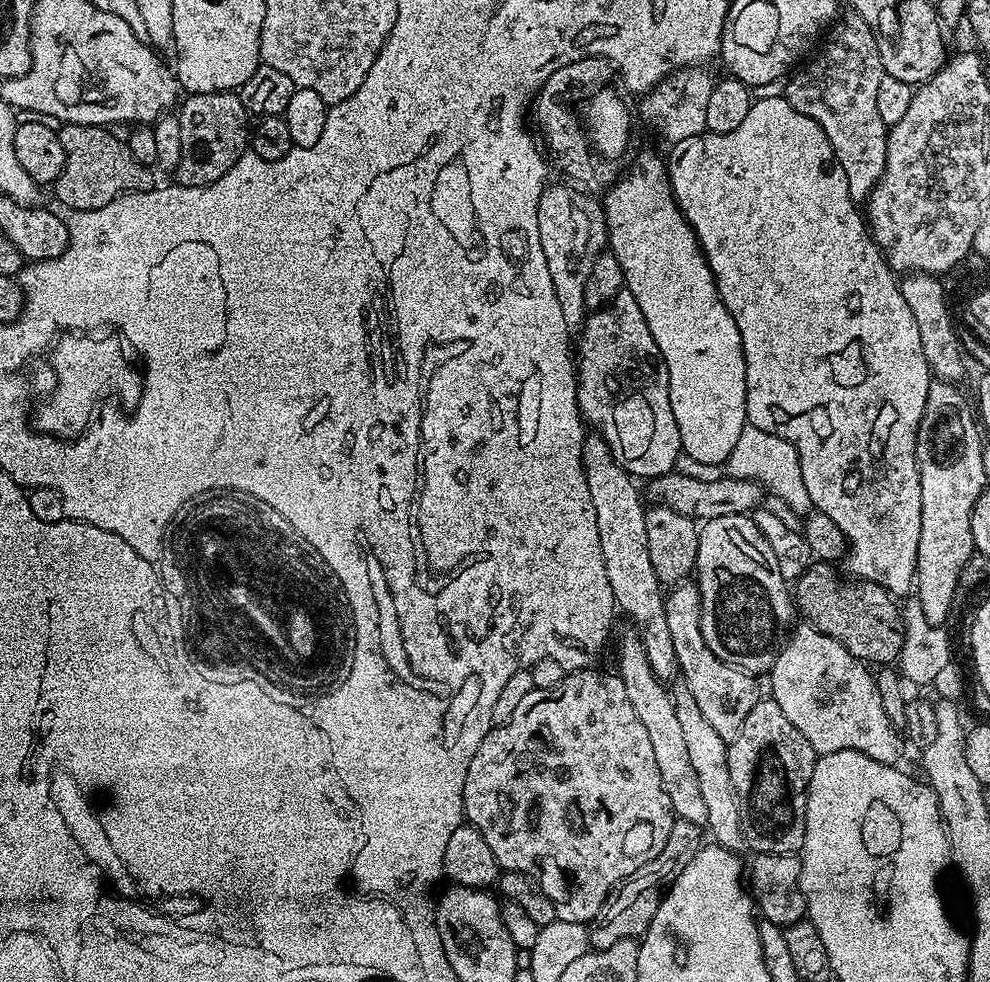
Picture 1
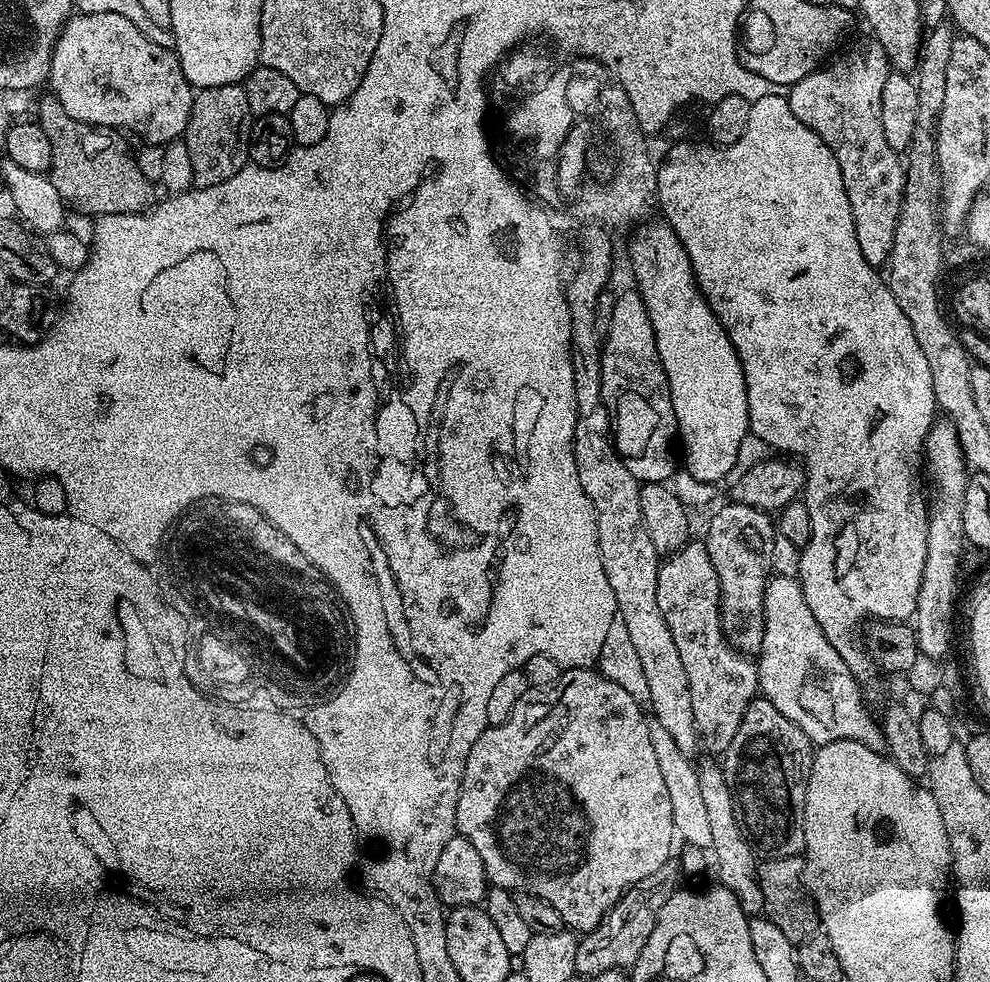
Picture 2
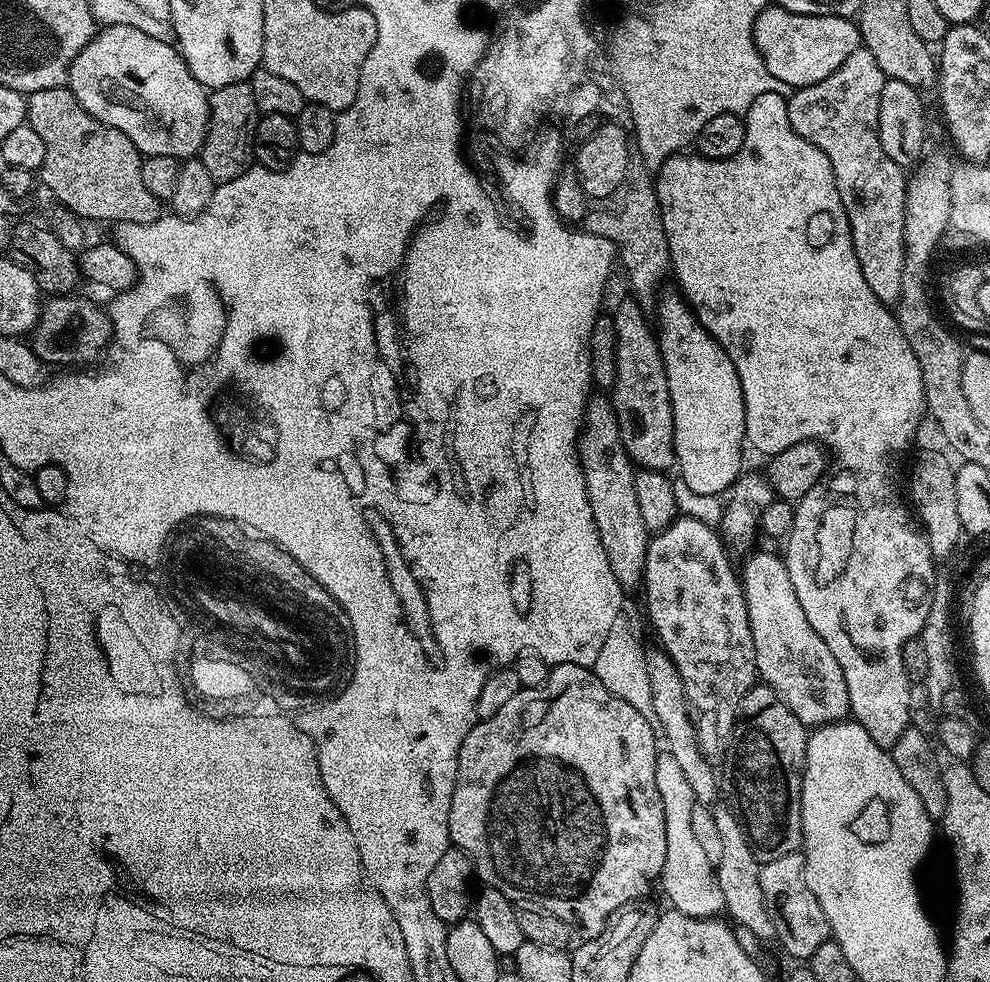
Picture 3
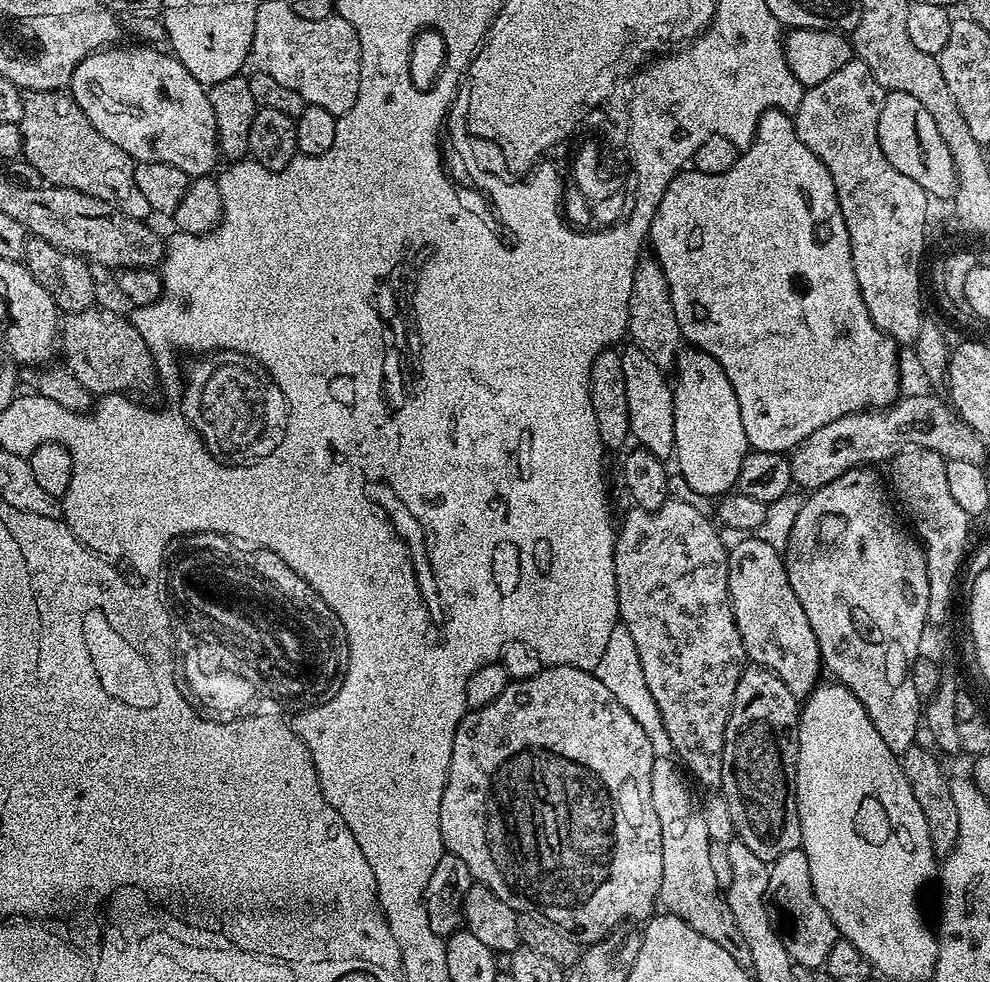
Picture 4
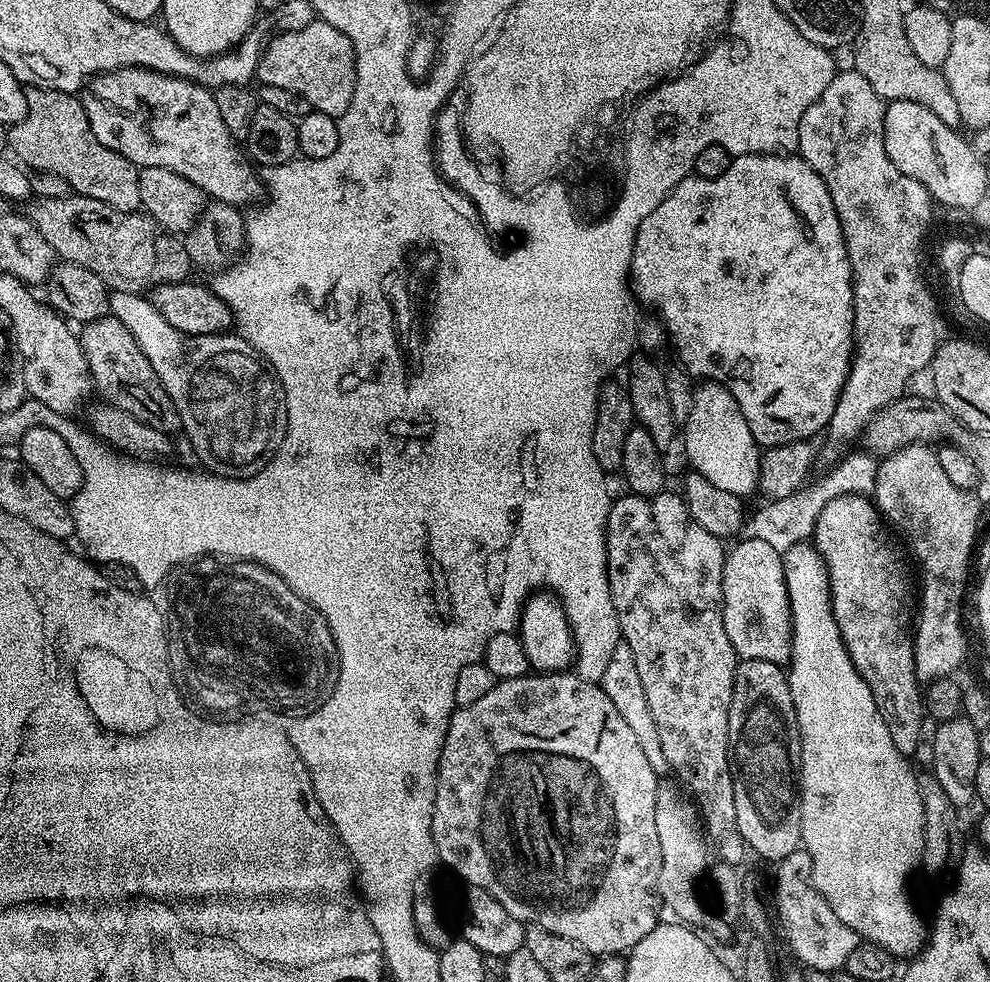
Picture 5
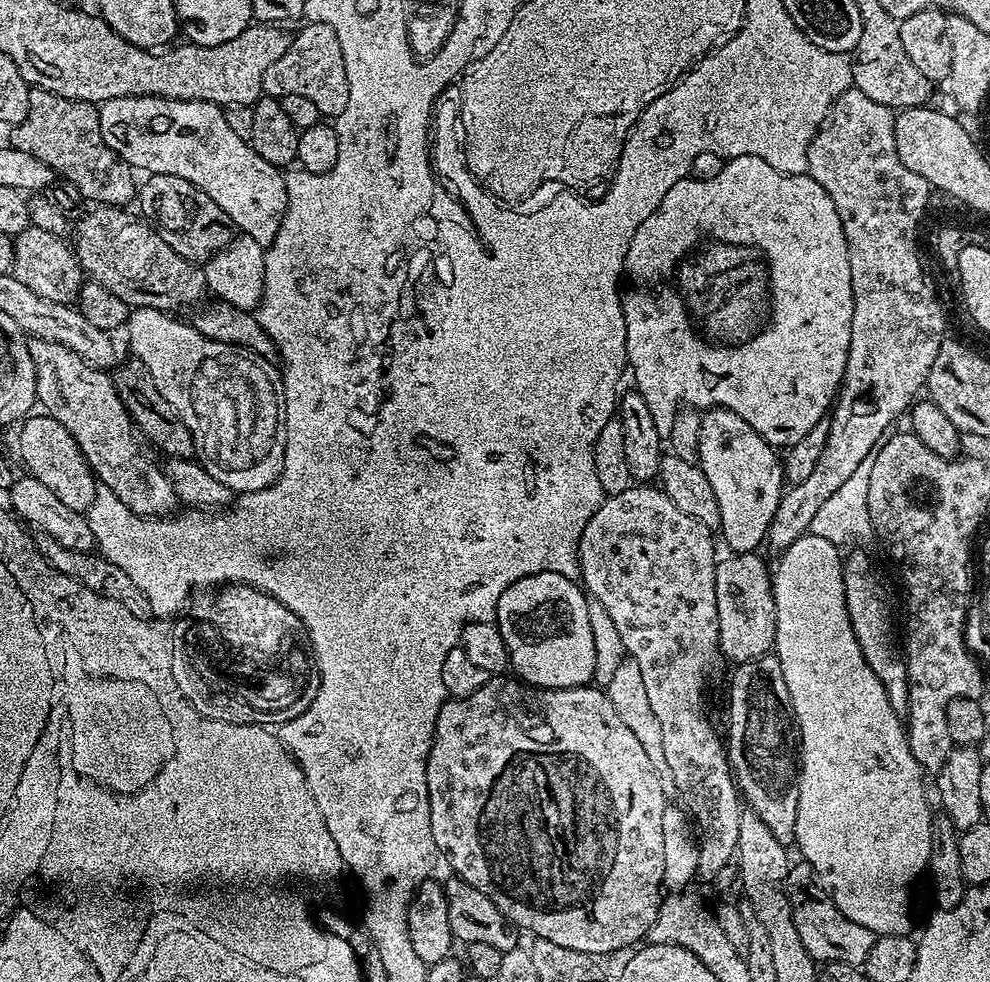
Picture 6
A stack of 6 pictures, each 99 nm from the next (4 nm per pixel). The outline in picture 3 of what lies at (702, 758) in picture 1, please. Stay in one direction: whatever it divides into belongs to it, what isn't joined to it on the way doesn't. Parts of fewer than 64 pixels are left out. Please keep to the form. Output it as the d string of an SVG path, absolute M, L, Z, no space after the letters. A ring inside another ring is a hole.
M717 807L712 813L714 822L718 826L718 835L722 838L722 858L718 858L715 872L719 886L722 888L722 896L725 898L723 911L736 919L735 923L750 930L751 935L756 935L761 942L776 940L774 922L770 914L764 909L762 898L762 886L760 885L760 865L754 850L748 845L748 839L740 820L736 817L731 807Z

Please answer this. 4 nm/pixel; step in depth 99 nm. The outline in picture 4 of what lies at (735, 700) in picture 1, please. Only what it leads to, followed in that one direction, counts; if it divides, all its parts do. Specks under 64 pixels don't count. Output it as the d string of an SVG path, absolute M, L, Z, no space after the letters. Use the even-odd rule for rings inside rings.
M669 498L665 504L658 506L658 510L642 510L635 506L629 507L629 509L629 512L624 516L624 521L621 524L619 521L618 531L616 532L616 549L614 550L614 574L616 575L618 610L620 611L619 623L624 624L626 630L630 630L630 638L634 638L634 646L638 646L638 658L642 662L642 674L646 674L646 684L650 686L650 694L654 694L654 702L658 702L658 710L662 714L666 734L670 734L673 753L678 757L679 763L696 780L698 778L704 784L716 786L720 783L720 771L724 757L724 735L726 734L728 719L732 713L734 694L738 690L738 678L744 673L746 667L742 638L738 634L738 626L734 622L732 599L728 593L729 549L726 544L724 548L724 540L720 537L721 529L705 513L694 510L694 506L690 506L690 502Z

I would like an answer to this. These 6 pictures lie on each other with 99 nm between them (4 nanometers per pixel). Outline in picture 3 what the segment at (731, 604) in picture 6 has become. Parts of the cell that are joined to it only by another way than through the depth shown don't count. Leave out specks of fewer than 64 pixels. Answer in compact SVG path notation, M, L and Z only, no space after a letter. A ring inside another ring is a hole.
M755 552L747 557L749 560L738 575L744 587L759 679L779 694L805 726L835 724L845 719L849 710L842 666L838 666L826 642L810 626L798 603L798 594L794 594L794 582L790 582L783 559L777 553L775 556L772 552Z

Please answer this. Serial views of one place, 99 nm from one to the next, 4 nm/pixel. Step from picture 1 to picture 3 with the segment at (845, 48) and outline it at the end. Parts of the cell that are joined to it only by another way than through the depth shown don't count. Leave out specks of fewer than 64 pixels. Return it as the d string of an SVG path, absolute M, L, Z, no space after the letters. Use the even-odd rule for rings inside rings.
M860 47L830 74L830 78L822 78L822 82L814 82L805 88L797 88L787 97L790 126L806 142L818 146L826 158L830 158L830 166L834 166L834 178L838 186L838 198L842 198L842 206L846 210L846 218L850 226L850 234L854 242L854 254L858 254L858 262L862 266L862 275L866 283L883 304L892 306L899 301L902 294L902 268L904 266L904 215L906 214L906 198L908 197L908 181L905 169L898 167L882 150L882 142L878 138L878 102L882 102L882 86L885 82L884 71L878 66L874 54L866 47Z

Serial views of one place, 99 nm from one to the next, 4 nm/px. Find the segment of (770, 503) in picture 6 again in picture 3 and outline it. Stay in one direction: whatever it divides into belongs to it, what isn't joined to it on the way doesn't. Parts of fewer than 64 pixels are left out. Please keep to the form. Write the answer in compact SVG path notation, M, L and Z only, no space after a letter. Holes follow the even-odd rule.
M665 291L659 297L655 305L657 308L654 322L658 327L666 382L670 386L672 433L676 451L675 467L680 468L679 479L684 480L686 486L690 486L690 490L695 490L698 494L720 496L727 493L742 474L740 459L744 456L744 448L746 449L742 382L738 382L738 370L734 370L734 362L730 362L730 354L726 354L726 350L718 346L714 337L700 325L698 318L689 308L687 300L680 295L679 291L671 291L668 293Z

